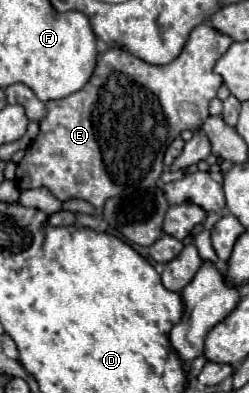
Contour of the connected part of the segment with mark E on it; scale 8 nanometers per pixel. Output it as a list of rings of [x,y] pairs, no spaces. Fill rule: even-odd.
[[[200,24],[192,30],[184,50],[166,66],[148,64],[120,48],[110,48],[98,56],[96,70],[88,84],[62,100],[46,102],[48,114],[40,122],[40,132],[28,146],[16,168],[16,184],[20,190],[48,188],[58,200],[82,198],[94,208],[102,208],[106,198],[118,196],[124,188],[152,188],[160,178],[166,146],[180,136],[182,130],[196,132],[208,118],[210,100],[222,86],[222,76],[214,72],[216,62],[230,48],[232,38],[212,24]]]

